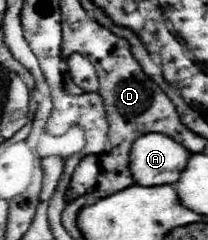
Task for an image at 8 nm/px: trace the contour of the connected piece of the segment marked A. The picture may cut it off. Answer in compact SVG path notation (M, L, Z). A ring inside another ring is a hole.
M143 134L133 142L129 168L137 184L175 184L187 166L191 152L165 134Z

